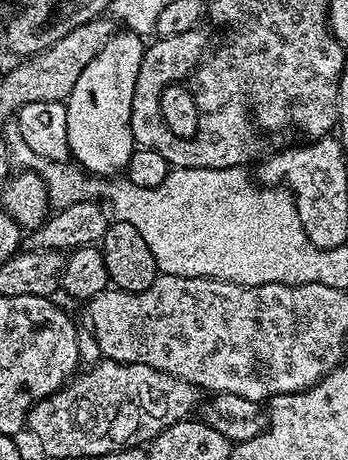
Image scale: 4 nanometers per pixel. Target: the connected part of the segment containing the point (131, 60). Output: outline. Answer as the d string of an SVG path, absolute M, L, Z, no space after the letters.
M126 29L116 30L111 34L105 41L105 45L97 53L89 65L85 65L85 69L81 69L81 77L77 77L77 85L73 85L73 93L68 99L65 100L67 104L67 149L72 160L76 159L81 166L87 171L92 171L95 175L115 175L126 168L129 157L137 149L137 142L135 143L135 131L131 128L131 112L136 110L135 104L133 103L133 85L137 85L137 73L141 69L141 57L145 50L145 43L140 36L136 35L135 32Z

